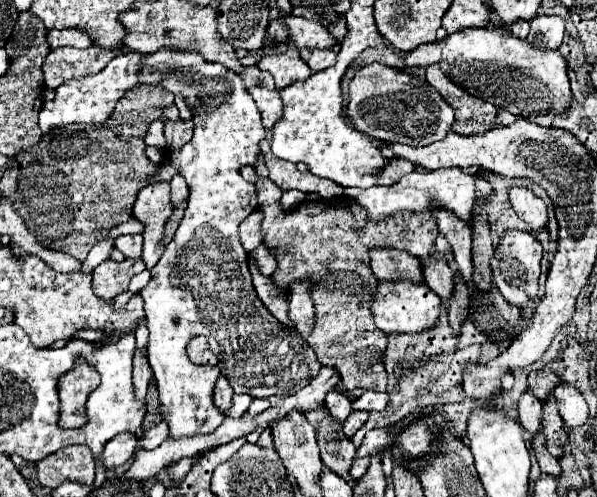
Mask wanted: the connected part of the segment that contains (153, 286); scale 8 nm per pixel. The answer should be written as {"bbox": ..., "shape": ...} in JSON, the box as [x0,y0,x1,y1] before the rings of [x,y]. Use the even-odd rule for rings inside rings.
{"bbox":[39,49,321,439],"shape":[[[163,49],[163,51],[159,51],[159,53],[151,53],[151,55],[145,57],[145,55],[135,55],[133,51],[127,51],[127,53],[119,55],[119,57],[115,57],[115,59],[113,59],[103,71],[99,71],[97,75],[89,75],[89,77],[83,77],[83,79],[71,79],[71,81],[67,81],[67,83],[63,83],[59,89],[55,89],[55,99],[43,103],[43,107],[41,107],[41,111],[39,111],[39,127],[41,127],[43,133],[47,133],[47,131],[53,129],[53,127],[63,127],[63,125],[71,125],[71,123],[103,123],[103,121],[111,115],[111,111],[113,111],[113,107],[117,105],[117,101],[125,95],[125,91],[129,91],[129,89],[133,89],[135,85],[141,85],[141,83],[163,85],[163,87],[169,89],[169,91],[173,91],[173,87],[175,87],[175,93],[183,93],[183,95],[187,97],[189,107],[193,109],[193,119],[195,119],[195,133],[193,133],[193,139],[191,139],[187,145],[183,145],[179,151],[173,151],[171,155],[167,155],[167,157],[161,161],[161,165],[159,165],[159,173],[157,173],[154,178],[147,179],[147,183],[150,184],[155,184],[160,181],[168,182],[175,173],[179,173],[179,175],[185,177],[185,181],[187,181],[187,185],[189,185],[189,199],[187,199],[185,217],[183,217],[183,221],[181,221],[181,225],[179,225],[175,237],[173,237],[171,243],[165,247],[165,251],[163,251],[161,259],[157,261],[157,265],[151,269],[151,279],[149,279],[147,287],[143,287],[143,291],[139,291],[139,295],[141,295],[143,301],[145,301],[145,317],[147,317],[147,327],[149,327],[149,343],[147,343],[149,363],[151,363],[151,369],[153,369],[153,373],[155,373],[155,381],[157,381],[157,389],[159,389],[159,407],[157,407],[157,415],[167,423],[167,427],[169,427],[169,437],[171,437],[171,439],[179,439],[179,437],[193,437],[193,435],[197,435],[197,433],[213,433],[213,431],[223,423],[223,413],[221,413],[221,411],[215,407],[215,403],[213,403],[213,389],[215,389],[215,383],[217,383],[217,377],[219,377],[219,369],[221,369],[221,375],[223,375],[223,377],[229,377],[229,383],[231,383],[231,387],[235,389],[235,393],[247,393],[247,395],[259,399],[259,397],[271,397],[271,395],[293,395],[295,391],[299,391],[299,387],[305,387],[305,385],[315,377],[315,373],[319,373],[319,367],[321,367],[321,365],[319,365],[319,361],[317,361],[313,349],[307,345],[307,341],[305,341],[295,329],[293,329],[293,341],[275,341],[275,337],[279,335],[279,331],[281,331],[281,335],[283,335],[283,333],[287,333],[289,329],[287,329],[283,323],[279,323],[279,321],[267,311],[267,307],[259,301],[259,297],[257,297],[257,293],[255,293],[255,287],[253,287],[253,283],[251,283],[249,267],[247,267],[247,251],[241,247],[241,241],[239,241],[239,225],[241,225],[241,221],[257,209],[257,189],[255,189],[255,185],[247,183],[247,181],[241,177],[241,167],[243,167],[243,165],[255,165],[257,155],[259,155],[259,141],[265,137],[265,127],[261,125],[259,109],[257,109],[253,97],[247,93],[247,87],[245,87],[245,81],[241,79],[241,75],[237,75],[235,71],[231,71],[231,69],[219,65],[219,63],[207,63],[201,55],[187,55],[187,53],[181,53],[181,51],[167,51],[167,49]],[[195,335],[205,335],[205,337],[209,339],[211,351],[215,351],[215,355],[219,357],[219,363],[217,363],[219,369],[215,369],[215,365],[193,365],[193,363],[189,361],[189,357],[187,357],[187,353],[185,353],[185,347],[187,347],[187,343],[189,343]]]}

